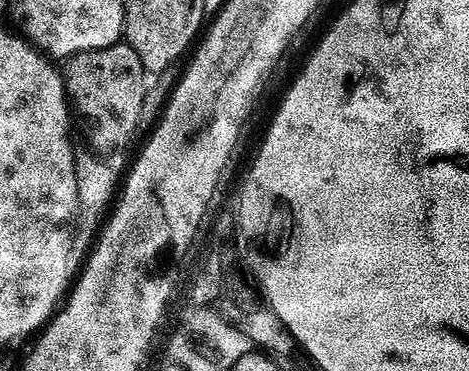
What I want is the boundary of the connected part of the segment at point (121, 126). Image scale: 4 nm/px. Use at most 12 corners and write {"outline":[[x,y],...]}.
{"outline":[[126,41],[61,74],[99,153],[125,146],[149,86]]}

